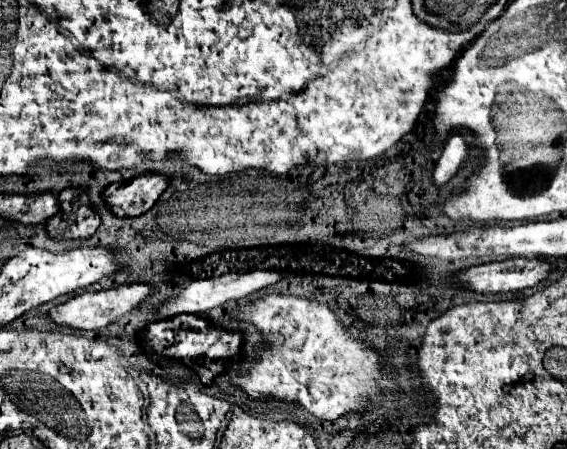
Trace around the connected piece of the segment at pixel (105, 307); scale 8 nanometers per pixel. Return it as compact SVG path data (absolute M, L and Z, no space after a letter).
M141 283L121 285L121 287L107 289L107 291L97 291L97 293L79 293L75 297L71 297L67 303L51 307L47 311L47 317L61 327L73 327L73 329L83 329L83 331L103 329L105 325L119 319L123 313L135 309L151 293L153 293L153 289L149 285L141 285Z

